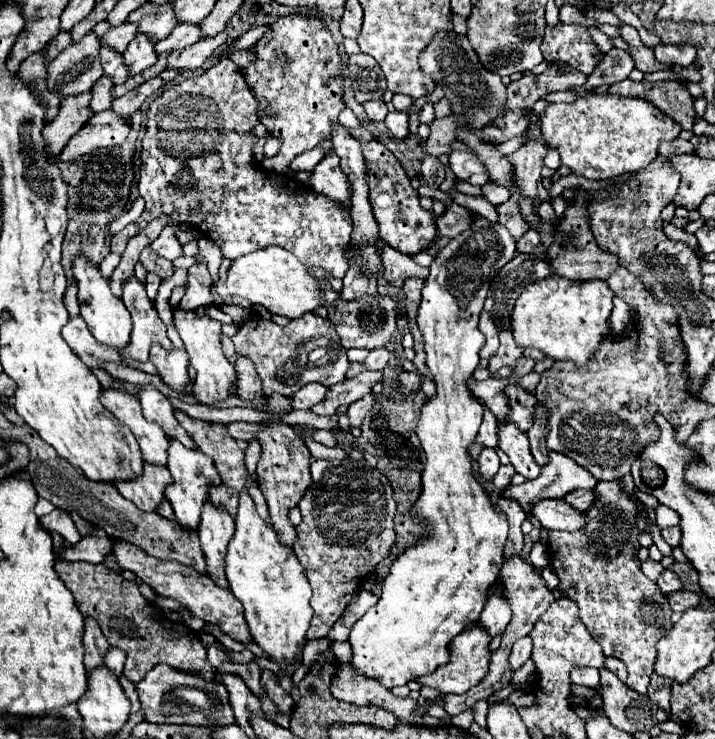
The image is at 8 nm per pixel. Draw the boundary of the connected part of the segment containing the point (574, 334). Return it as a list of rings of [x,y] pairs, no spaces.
[[[549,275],[527,285],[513,309],[511,315],[511,333],[519,347],[535,347],[545,353],[551,361],[573,361],[575,365],[587,365],[589,357],[597,351],[597,345],[609,335],[609,315],[613,309],[613,291],[607,287],[607,281],[593,279],[593,281],[571,281],[559,275]]]

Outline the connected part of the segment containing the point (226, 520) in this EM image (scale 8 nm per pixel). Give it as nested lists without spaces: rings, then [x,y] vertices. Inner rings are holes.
[[[205,503],[199,527],[201,549],[209,565],[209,579],[223,589],[229,589],[229,581],[225,581],[225,549],[229,545],[229,537],[233,537],[233,529],[235,523],[227,511]]]

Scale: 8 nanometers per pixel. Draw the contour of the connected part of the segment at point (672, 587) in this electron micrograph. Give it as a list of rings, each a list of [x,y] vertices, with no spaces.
[[[665,569],[665,571],[661,573],[661,577],[657,579],[657,587],[661,589],[663,595],[669,595],[669,593],[673,593],[673,591],[683,589],[683,583],[681,583],[681,579],[679,579],[677,573],[673,573],[671,569]]]

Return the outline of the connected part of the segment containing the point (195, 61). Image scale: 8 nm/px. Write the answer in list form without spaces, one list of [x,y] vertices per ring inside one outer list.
[[[223,31],[215,37],[205,37],[187,49],[171,51],[167,57],[167,69],[173,69],[173,71],[199,69],[215,53],[215,49],[221,47],[225,41],[227,41],[227,33]]]

